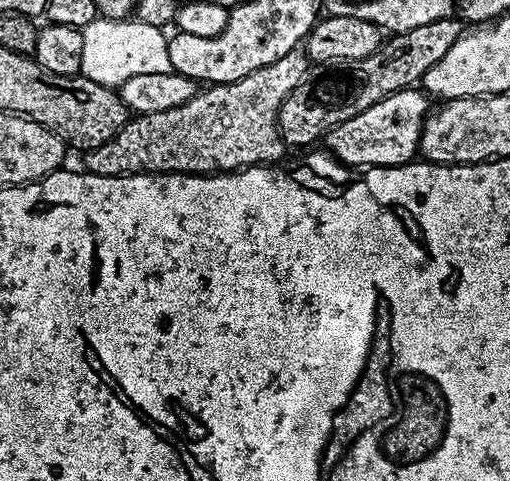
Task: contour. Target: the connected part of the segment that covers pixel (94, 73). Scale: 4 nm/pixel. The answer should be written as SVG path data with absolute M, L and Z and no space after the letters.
M98 18L83 29L84 46L81 76L116 89L132 75L166 74L173 72L168 56L169 38L156 27L142 24L137 19L125 21Z

